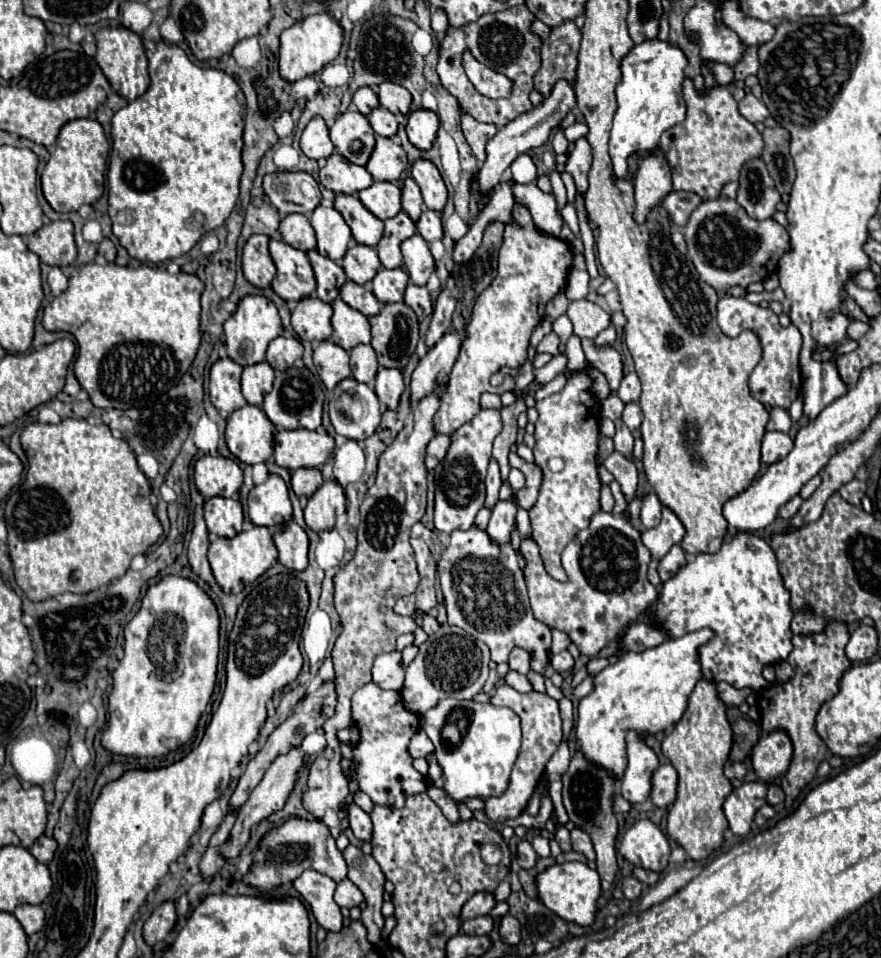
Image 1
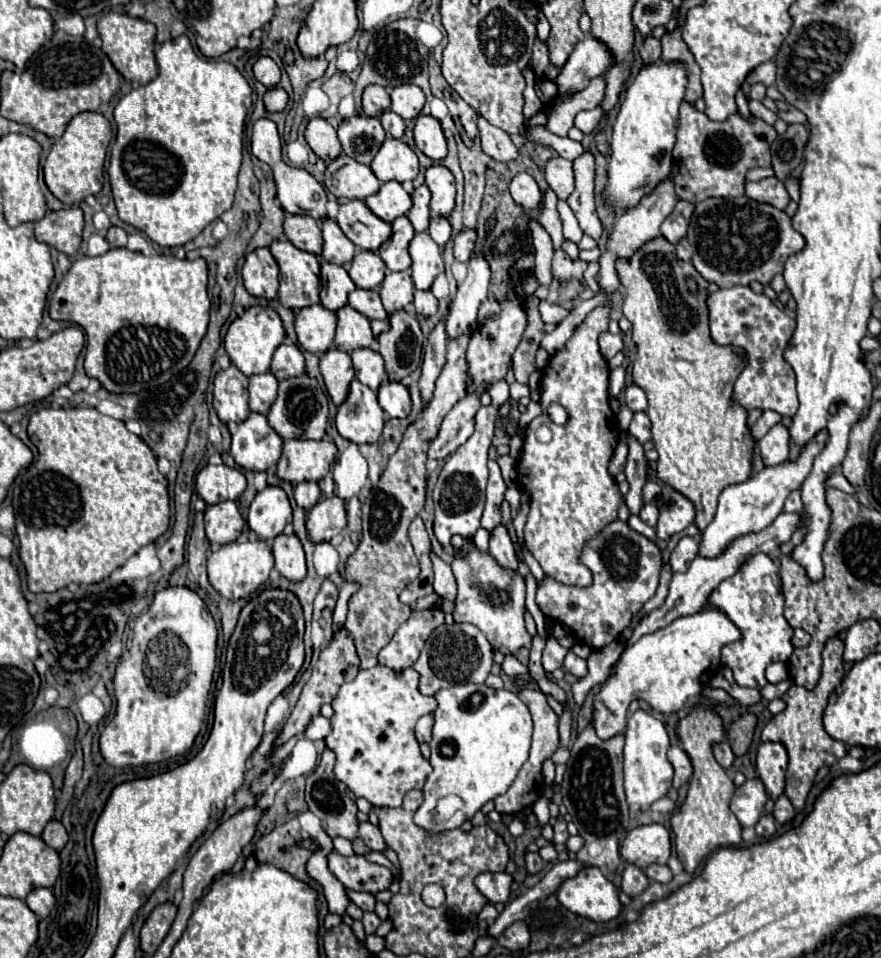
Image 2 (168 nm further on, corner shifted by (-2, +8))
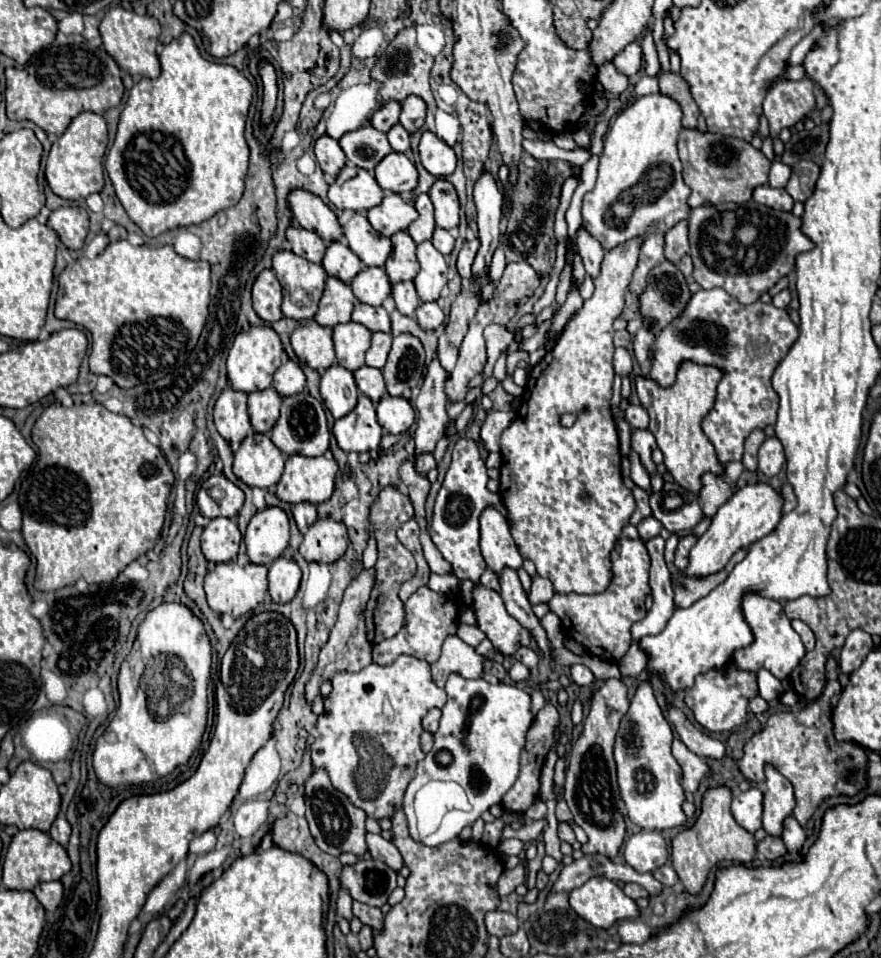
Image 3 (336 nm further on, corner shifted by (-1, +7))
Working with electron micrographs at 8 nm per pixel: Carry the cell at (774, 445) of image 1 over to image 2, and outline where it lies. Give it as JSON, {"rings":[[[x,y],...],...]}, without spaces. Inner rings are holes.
{"rings":[[[775,424],[761,440],[761,456],[767,466],[775,466],[779,462],[785,462],[789,458],[789,428],[783,424]]]}

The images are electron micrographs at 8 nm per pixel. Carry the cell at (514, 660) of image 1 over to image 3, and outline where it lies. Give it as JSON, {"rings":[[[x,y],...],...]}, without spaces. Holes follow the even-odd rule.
{"rings":[[[520,647],[520,649],[514,653],[514,659],[516,659],[516,661],[522,661],[522,663],[528,665],[528,667],[536,667],[536,663],[538,663],[538,653],[534,653],[530,647]]]}

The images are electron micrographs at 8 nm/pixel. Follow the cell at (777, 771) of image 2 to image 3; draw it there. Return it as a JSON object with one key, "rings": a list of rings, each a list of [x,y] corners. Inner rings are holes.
{"rings":[[[766,765],[764,785],[764,831],[772,837],[780,837],[784,821],[796,807],[794,787],[772,765]]]}

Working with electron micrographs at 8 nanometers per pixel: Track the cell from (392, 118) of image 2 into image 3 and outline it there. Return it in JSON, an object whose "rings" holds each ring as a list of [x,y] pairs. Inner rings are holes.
{"rings":[[[394,125],[394,129],[390,129],[388,141],[396,153],[406,153],[410,149],[410,135],[402,125]]]}

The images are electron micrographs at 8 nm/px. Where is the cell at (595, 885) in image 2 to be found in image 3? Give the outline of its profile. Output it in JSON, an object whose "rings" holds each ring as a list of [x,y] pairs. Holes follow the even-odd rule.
{"rings":[[[592,877],[590,881],[586,881],[586,885],[574,889],[570,893],[570,907],[582,919],[586,919],[594,927],[602,927],[602,929],[610,929],[616,921],[626,921],[626,919],[638,919],[640,917],[640,909],[636,905],[636,901],[626,897],[624,891],[614,881],[606,881],[606,877]]]}

